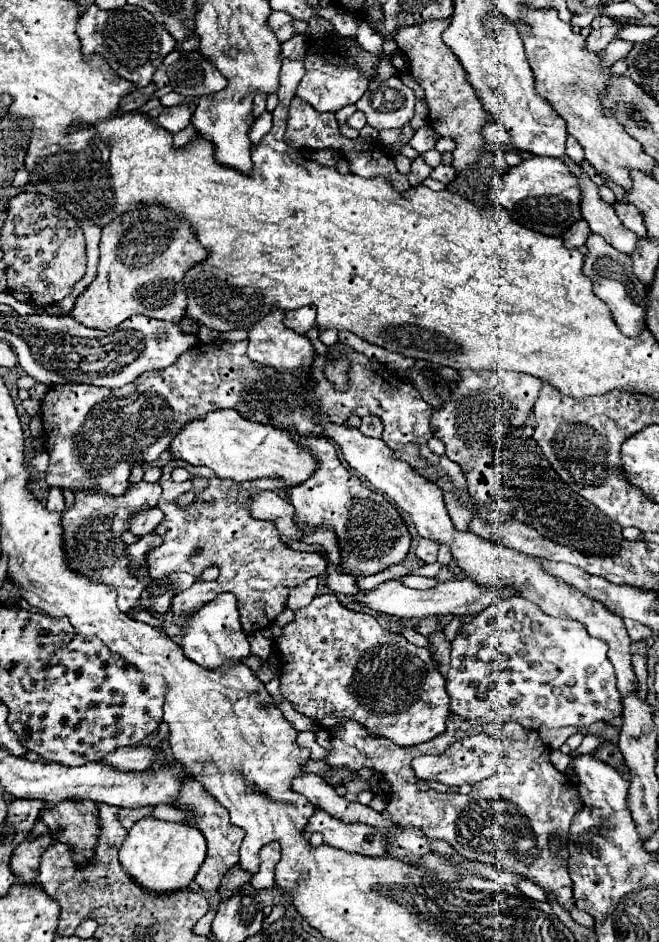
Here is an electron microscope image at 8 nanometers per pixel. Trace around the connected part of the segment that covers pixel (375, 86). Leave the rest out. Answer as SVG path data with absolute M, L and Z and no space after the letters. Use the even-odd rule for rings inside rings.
M399 78L387 82L373 80L355 106L365 112L367 124L377 130L401 128L413 118L415 94Z

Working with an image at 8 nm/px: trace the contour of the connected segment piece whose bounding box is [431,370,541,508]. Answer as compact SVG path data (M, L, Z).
M461 370L455 400L443 404L433 412L431 430L445 444L447 456L461 464L467 476L469 494L477 506L489 506L501 494L499 468L495 458L495 436L501 436L513 428L525 426L527 416L541 390L541 380L523 372L503 370Z

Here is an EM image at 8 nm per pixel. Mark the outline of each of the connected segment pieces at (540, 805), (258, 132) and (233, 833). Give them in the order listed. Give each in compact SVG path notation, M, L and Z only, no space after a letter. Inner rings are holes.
M449 712L445 732L417 746L397 746L387 738L369 736L359 722L347 718L345 722L339 722L335 732L330 732L332 746L325 762L329 766L347 766L353 772L363 766L377 770L393 786L389 804L381 812L387 820L393 824L415 826L423 830L427 838L443 838L457 850L457 854L471 860L483 860L485 864L511 868L511 872L533 880L545 888L545 892L553 894L557 902L565 906L565 910L571 910L573 888L567 872L567 852L551 860L551 852L547 852L547 840L551 836L569 836L571 818L581 808L577 786L551 764L551 750L543 744L539 734L535 730L523 728L517 722L487 724L481 728L481 724L471 724L455 712ZM477 730L489 732L507 744L503 764L493 776L473 784L469 794L435 792L415 780L409 756L435 754L435 750L445 750L445 742L439 742L447 740L445 732L465 734Z
M263 112L259 118L255 118L253 122L253 128L249 130L249 138L255 142L255 140L261 140L273 126L273 114L271 112Z
M189 778L189 780L183 784L183 792L179 794L179 800L177 800L176 805L178 804L186 805L187 808L185 808L185 810L189 810L189 812L193 812L193 814L199 816L193 826L197 826L197 828L203 832L205 840L207 840L207 856L205 856L205 860L203 860L203 864L201 864L201 868L199 868L199 874L195 876L195 882L199 884L201 890L213 892L213 890L217 890L217 888L221 886L223 874L225 874L233 864L239 862L239 846L241 846L241 842L243 842L245 832L243 832L243 828L231 826L227 808L223 808L211 794L207 794L205 788L203 788L197 780L193 780L193 778Z

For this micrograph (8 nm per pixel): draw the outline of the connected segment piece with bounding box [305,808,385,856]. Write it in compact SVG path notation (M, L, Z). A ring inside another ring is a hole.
M315 808L315 814L309 818L305 826L305 834L313 834L313 832L321 832L327 846L333 846L345 852L357 852L367 856L385 854L383 832L359 822L347 824L319 808Z

